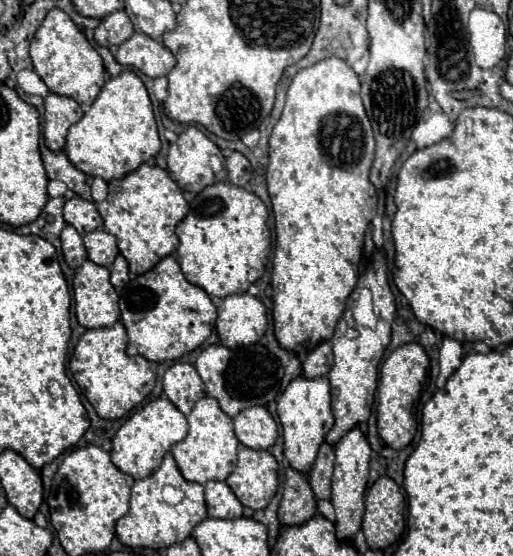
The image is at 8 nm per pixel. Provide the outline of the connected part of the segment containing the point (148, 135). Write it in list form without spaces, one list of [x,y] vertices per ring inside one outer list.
[[[126,71],[112,77],[84,113],[84,117],[70,127],[66,137],[64,153],[74,167],[80,167],[86,175],[102,177],[104,181],[122,179],[124,175],[136,171],[142,163],[160,151],[160,137],[152,113],[152,103],[142,79]]]

